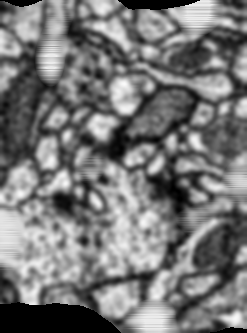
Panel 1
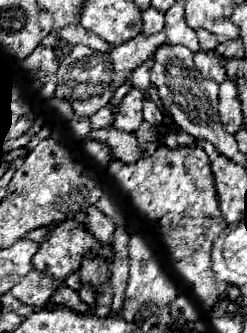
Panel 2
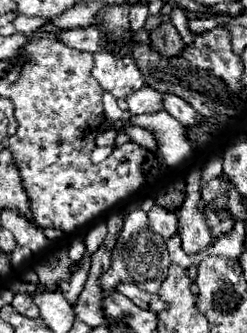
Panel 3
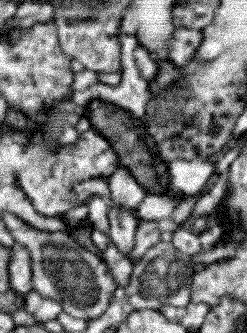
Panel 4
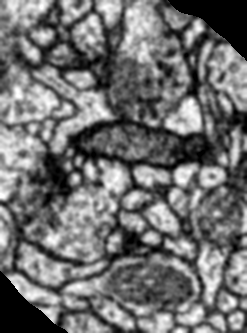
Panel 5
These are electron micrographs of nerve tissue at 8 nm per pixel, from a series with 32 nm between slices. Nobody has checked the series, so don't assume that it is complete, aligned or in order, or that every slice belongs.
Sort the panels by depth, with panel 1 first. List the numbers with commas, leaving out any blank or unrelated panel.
1, 3, 2, 5, 4

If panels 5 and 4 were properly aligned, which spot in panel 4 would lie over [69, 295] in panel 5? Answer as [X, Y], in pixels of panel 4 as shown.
[3, 222]

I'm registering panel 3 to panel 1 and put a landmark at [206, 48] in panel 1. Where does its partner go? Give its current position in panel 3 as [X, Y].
[227, 222]

